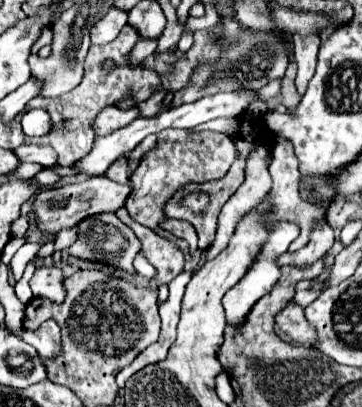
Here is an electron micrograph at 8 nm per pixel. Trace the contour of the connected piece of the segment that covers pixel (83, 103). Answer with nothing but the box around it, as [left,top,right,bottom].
[22,26,160,168]

